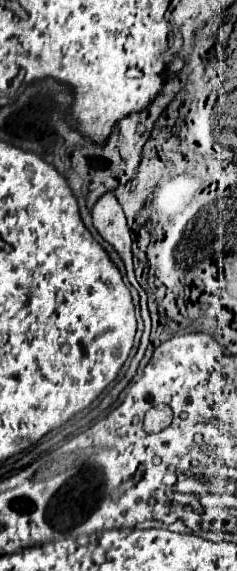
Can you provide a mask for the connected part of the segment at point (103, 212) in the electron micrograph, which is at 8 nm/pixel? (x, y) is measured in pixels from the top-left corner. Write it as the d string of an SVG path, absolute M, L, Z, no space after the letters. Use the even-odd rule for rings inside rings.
M106 194L104 198L98 200L98 204L92 210L92 218L94 218L94 228L98 230L98 234L110 242L110 246L120 254L124 266L126 266L126 276L128 282L138 290L140 294L140 284L134 278L134 270L132 270L132 252L130 252L130 230L126 224L126 216L122 212L122 206L118 204L118 200L114 198L114 194Z

